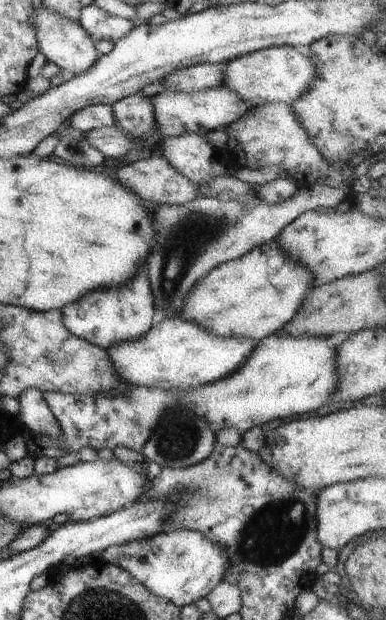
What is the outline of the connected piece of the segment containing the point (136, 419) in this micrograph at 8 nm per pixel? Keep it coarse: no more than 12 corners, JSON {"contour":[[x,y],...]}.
{"contour":[[349,334],[258,340],[195,388],[43,392],[61,438],[21,433],[32,459],[142,453],[183,408],[217,434],[306,415],[336,389]]}

